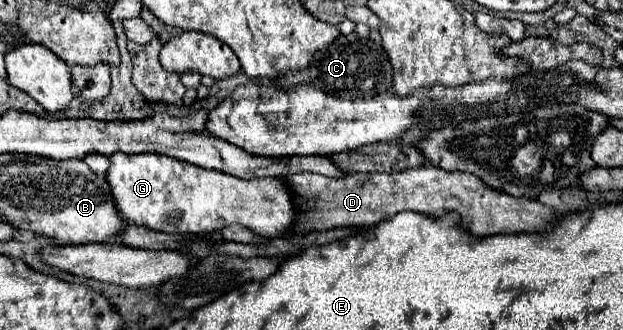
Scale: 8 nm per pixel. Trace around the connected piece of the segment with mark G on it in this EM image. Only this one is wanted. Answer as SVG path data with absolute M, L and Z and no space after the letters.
M110 155L110 167L106 171L106 181L112 187L112 197L116 199L116 207L122 219L128 225L138 225L164 233L190 233L190 235L212 235L232 223L240 223L242 227L262 235L276 237L290 231L290 225L296 221L296 211L292 205L292 193L288 187L274 177L252 177L240 179L234 175L226 175L222 171L202 169L168 155Z

